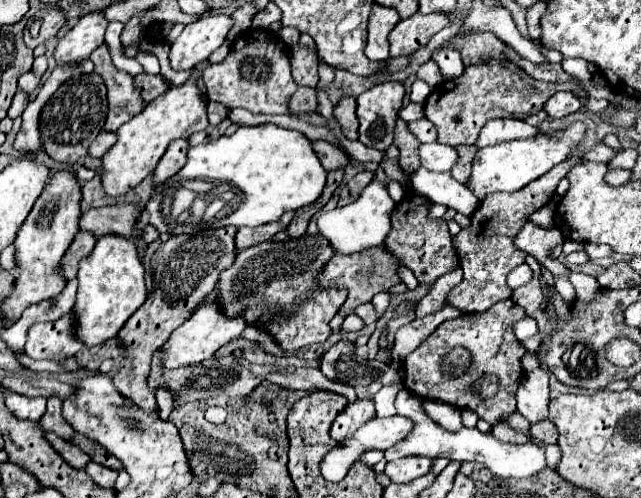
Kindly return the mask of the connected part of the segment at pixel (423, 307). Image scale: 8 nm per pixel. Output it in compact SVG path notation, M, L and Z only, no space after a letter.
M457 268L451 274L445 274L443 278L439 278L433 288L429 290L429 294L417 304L415 308L415 318L423 318L427 314L435 314L439 310L443 310L447 306L447 294L451 292L451 288L455 288L463 279L463 271Z

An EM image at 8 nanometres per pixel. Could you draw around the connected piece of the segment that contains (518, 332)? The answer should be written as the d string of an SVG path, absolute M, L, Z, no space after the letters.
M523 318L515 324L515 336L519 340L527 340L527 338L535 336L537 332L539 332L539 328L537 328L537 322L533 318Z

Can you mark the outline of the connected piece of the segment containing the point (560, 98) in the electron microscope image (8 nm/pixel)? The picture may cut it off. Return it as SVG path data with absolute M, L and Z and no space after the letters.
M557 92L549 98L549 102L543 108L551 118L563 118L571 112L581 110L581 100L573 92Z

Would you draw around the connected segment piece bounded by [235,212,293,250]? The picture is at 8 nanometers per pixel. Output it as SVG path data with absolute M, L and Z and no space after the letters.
M287 212L279 222L271 222L267 226L259 226L259 228L239 228L239 232L235 236L237 250L245 250L253 244L259 244L259 242L265 242L265 240L273 238L277 232L285 230L291 220L293 220L293 212Z

